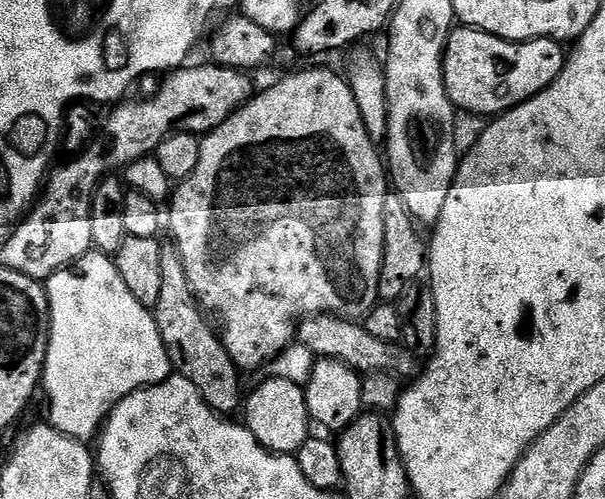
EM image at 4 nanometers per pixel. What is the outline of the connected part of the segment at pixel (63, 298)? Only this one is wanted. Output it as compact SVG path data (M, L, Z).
M91 249L71 266L51 275L44 286L50 302L50 340L40 387L43 392L46 390L48 423L68 437L90 441L101 432L107 417L124 397L170 378L170 358L151 308L140 305L140 301L128 293L128 285L124 285L124 277L120 277L111 256Z

